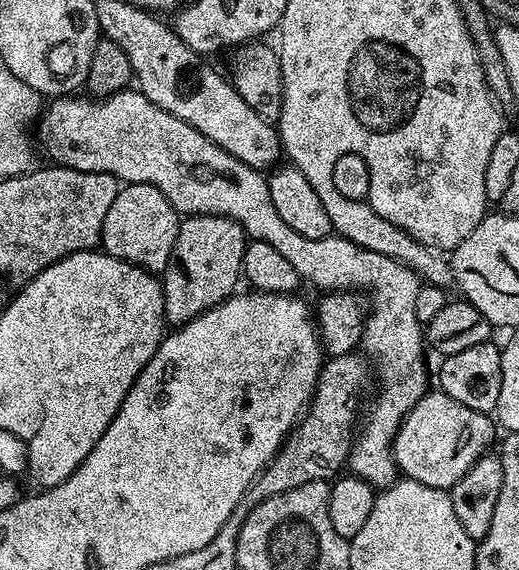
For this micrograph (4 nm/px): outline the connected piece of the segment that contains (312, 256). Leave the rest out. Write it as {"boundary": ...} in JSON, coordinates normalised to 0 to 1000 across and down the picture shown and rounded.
{"boundary":[[[249,153],[222,163],[210,170],[195,170],[179,174],[175,168],[160,167],[125,167],[91,179],[89,189],[81,198],[81,219],[85,212],[85,261],[102,275],[110,291],[127,296],[148,296],[150,300],[173,300],[175,304],[210,304],[220,307],[224,316],[233,321],[249,325],[287,325],[289,328],[304,328],[304,335],[312,335],[312,342],[320,342],[320,349],[337,363],[339,372],[349,377],[376,377],[380,374],[403,374],[405,377],[420,377],[422,381],[441,381],[451,384],[468,398],[472,411],[484,421],[503,423],[505,426],[520,426],[520,433],[530,433],[551,456],[566,468],[566,475],[574,475],[574,482],[588,495],[593,493],[601,500],[611,500],[617,511],[684,511],[688,516],[703,518],[709,514],[707,526],[713,530],[713,547],[707,551],[701,565],[701,589],[697,593],[697,612],[705,621],[711,635],[723,637],[721,661],[732,667],[732,691],[717,704],[717,712],[709,718],[709,726],[699,726],[697,751],[684,761],[678,789],[671,800],[671,814],[667,818],[669,828],[682,837],[694,837],[705,847],[713,847],[717,856],[730,861],[734,858],[750,858],[753,851],[767,842],[767,825],[763,819],[763,805],[757,795],[757,781],[763,770],[763,760],[771,754],[771,746],[776,744],[786,723],[803,711],[817,691],[827,688],[829,675],[825,675],[825,640],[817,635],[817,612],[821,614],[821,584],[813,575],[813,565],[805,560],[805,553],[798,553],[798,530],[805,518],[813,498],[813,488],[773,460],[761,458],[757,453],[748,453],[744,447],[730,446],[723,440],[699,437],[686,432],[674,419],[659,418],[649,412],[636,416],[622,416],[620,419],[590,419],[590,412],[574,412],[574,405],[565,405],[551,389],[536,379],[536,370],[528,370],[528,354],[520,349],[520,328],[516,326],[516,311],[507,302],[489,293],[482,293],[474,286],[466,286],[459,279],[451,279],[451,272],[443,272],[435,265],[428,265],[428,258],[420,258],[405,244],[397,244],[397,237],[389,237],[389,230],[382,230],[374,223],[366,223],[366,216],[358,216],[351,209],[343,209],[335,202],[328,202],[320,195],[312,195],[312,188],[304,188],[297,181],[289,181],[289,174],[281,174],[281,167],[264,160],[260,154]]]}

